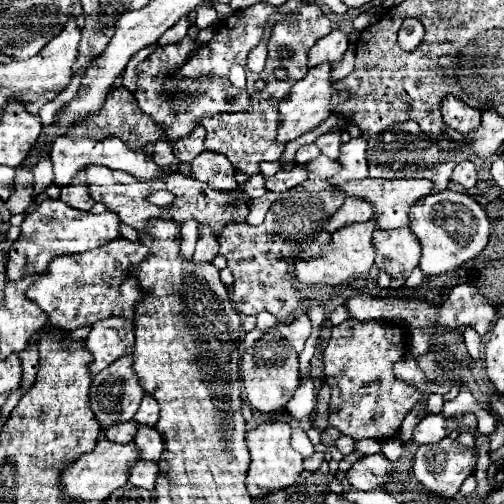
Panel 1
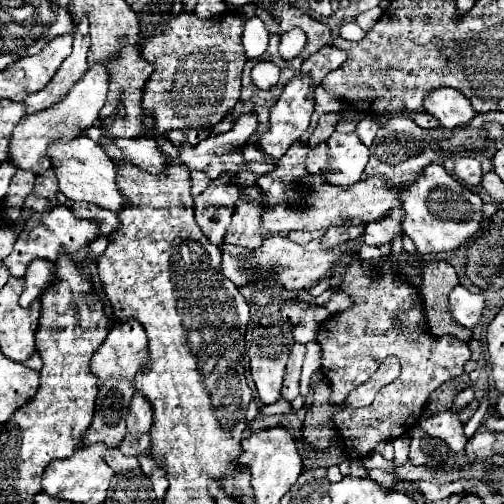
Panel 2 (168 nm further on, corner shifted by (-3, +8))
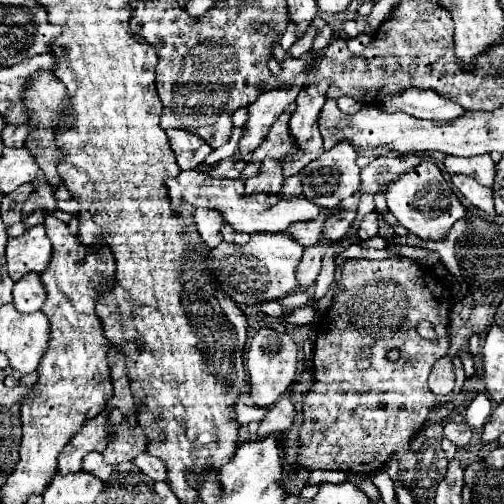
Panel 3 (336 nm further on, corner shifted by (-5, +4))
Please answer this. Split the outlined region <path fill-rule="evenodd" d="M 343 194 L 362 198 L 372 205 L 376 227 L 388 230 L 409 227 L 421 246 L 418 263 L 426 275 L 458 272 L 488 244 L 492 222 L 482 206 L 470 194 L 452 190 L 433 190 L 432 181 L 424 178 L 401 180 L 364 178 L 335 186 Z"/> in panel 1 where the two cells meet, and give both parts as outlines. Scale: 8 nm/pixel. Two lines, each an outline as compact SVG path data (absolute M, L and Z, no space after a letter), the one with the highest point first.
M367 177L362 180L343 182L335 188L347 196L362 198L362 200L369 202L372 205L373 220L376 222L376 227L383 230L409 227L409 208L421 197L429 196L429 193L435 193L432 181L424 178L382 180Z
M439 190L423 196L408 211L409 230L421 246L418 263L426 275L458 272L474 257L481 254L488 244L492 222L482 206L470 194Z

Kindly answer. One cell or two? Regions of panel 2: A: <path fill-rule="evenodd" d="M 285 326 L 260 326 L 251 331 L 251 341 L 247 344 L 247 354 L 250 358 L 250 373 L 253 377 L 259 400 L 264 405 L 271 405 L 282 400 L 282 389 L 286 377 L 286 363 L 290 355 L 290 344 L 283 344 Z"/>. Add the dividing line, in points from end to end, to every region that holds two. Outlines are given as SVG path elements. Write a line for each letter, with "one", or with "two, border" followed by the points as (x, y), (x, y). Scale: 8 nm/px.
A: one

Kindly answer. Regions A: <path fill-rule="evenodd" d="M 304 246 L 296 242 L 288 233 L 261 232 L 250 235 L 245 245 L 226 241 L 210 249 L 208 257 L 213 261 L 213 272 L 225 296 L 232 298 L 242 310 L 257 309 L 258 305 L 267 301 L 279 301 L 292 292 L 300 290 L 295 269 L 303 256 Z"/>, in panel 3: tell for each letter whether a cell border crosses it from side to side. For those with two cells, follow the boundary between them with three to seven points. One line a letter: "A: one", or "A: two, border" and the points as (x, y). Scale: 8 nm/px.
A: one

